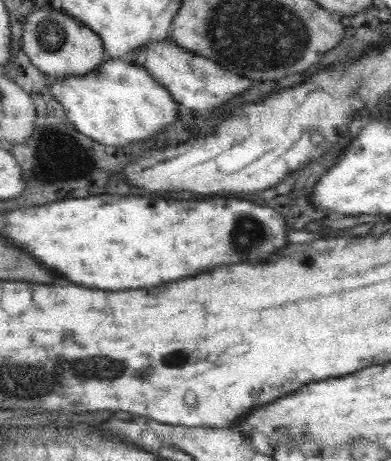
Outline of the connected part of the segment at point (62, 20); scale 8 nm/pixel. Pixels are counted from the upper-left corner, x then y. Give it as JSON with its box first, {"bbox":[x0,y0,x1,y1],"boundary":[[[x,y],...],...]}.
{"bbox":[21,3,106,79],"boundary":[[[50,3],[24,19],[21,40],[24,55],[40,72],[53,79],[84,76],[98,69],[106,57],[103,40],[91,27],[63,11],[56,11]]]}

